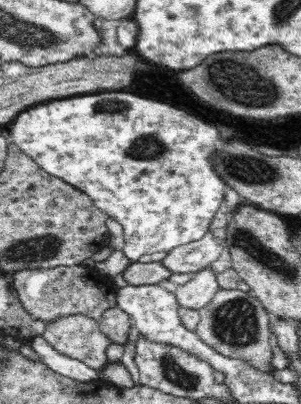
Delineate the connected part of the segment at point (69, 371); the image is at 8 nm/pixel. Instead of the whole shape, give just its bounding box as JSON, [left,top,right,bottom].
[30,337,100,382]

